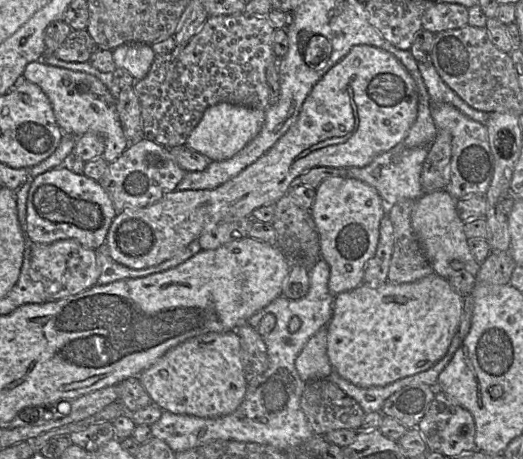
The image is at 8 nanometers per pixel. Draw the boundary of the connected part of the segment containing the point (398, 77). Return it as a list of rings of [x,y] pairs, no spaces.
[[[355,45],[348,54],[335,64],[328,72],[313,86],[311,92],[305,99],[299,116],[290,128],[282,135],[277,142],[257,161],[244,169],[240,174],[229,180],[228,182],[214,188],[202,190],[174,190],[165,194],[160,200],[143,208],[126,208],[118,212],[113,219],[106,237],[106,245],[112,259],[119,264],[132,269],[145,269],[162,263],[175,256],[183,250],[193,240],[199,237],[220,222],[232,222],[242,218],[251,217],[252,212],[265,205],[274,205],[282,196],[286,195],[292,187],[292,181],[306,171],[314,167],[336,167],[351,168],[364,167],[368,165],[377,155],[387,152],[402,141],[408,135],[408,132],[414,123],[418,112],[418,92],[415,81],[412,76],[402,65],[402,63],[390,52],[369,45]]]

